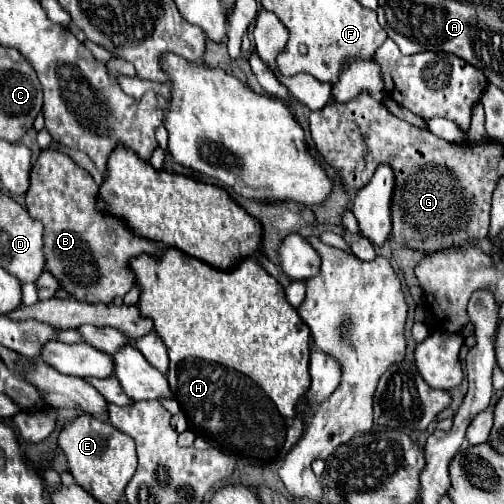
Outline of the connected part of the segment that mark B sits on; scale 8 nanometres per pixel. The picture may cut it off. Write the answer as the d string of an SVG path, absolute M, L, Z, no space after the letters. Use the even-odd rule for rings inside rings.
M49 148L41 152L33 164L25 206L29 216L45 226L47 270L61 280L63 290L89 304L111 304L115 296L127 294L135 282L129 266L131 258L149 254L159 260L161 246L149 238L133 234L123 220L99 210L95 206L97 196L99 186L91 174L75 164L65 152Z

